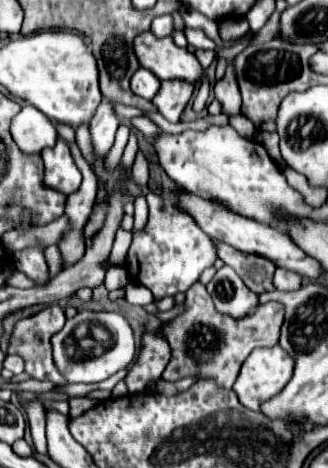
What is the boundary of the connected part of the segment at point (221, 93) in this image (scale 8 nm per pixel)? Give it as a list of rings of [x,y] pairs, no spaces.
[[[228,62],[226,74],[222,80],[216,82],[214,86],[216,98],[222,102],[222,112],[226,112],[228,116],[236,116],[240,114],[240,90],[238,90],[238,82],[236,82],[236,74],[234,74],[234,64]]]

